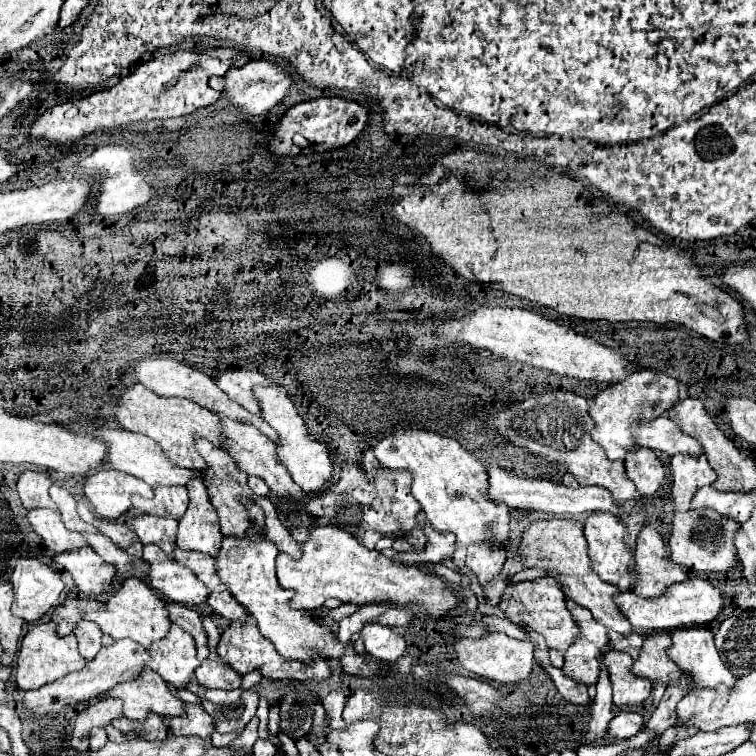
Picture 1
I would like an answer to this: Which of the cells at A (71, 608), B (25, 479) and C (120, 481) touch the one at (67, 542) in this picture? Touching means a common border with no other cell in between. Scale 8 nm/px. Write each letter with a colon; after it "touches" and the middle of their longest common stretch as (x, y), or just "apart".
A: apart
B: touches (43, 507)
C: apart

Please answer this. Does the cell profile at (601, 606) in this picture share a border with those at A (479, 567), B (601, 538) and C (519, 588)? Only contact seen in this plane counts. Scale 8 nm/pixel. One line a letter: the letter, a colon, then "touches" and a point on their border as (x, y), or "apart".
A: touches (505, 559)
B: touches (591, 561)
C: touches (560, 583)

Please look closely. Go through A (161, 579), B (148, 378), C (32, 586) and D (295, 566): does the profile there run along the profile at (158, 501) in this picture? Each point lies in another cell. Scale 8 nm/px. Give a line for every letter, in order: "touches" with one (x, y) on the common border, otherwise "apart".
A: apart
B: apart
C: apart
D: apart

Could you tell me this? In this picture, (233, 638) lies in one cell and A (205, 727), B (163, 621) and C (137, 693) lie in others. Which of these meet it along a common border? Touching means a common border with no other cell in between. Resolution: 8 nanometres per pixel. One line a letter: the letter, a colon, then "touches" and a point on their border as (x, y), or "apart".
A: apart
B: apart
C: apart

